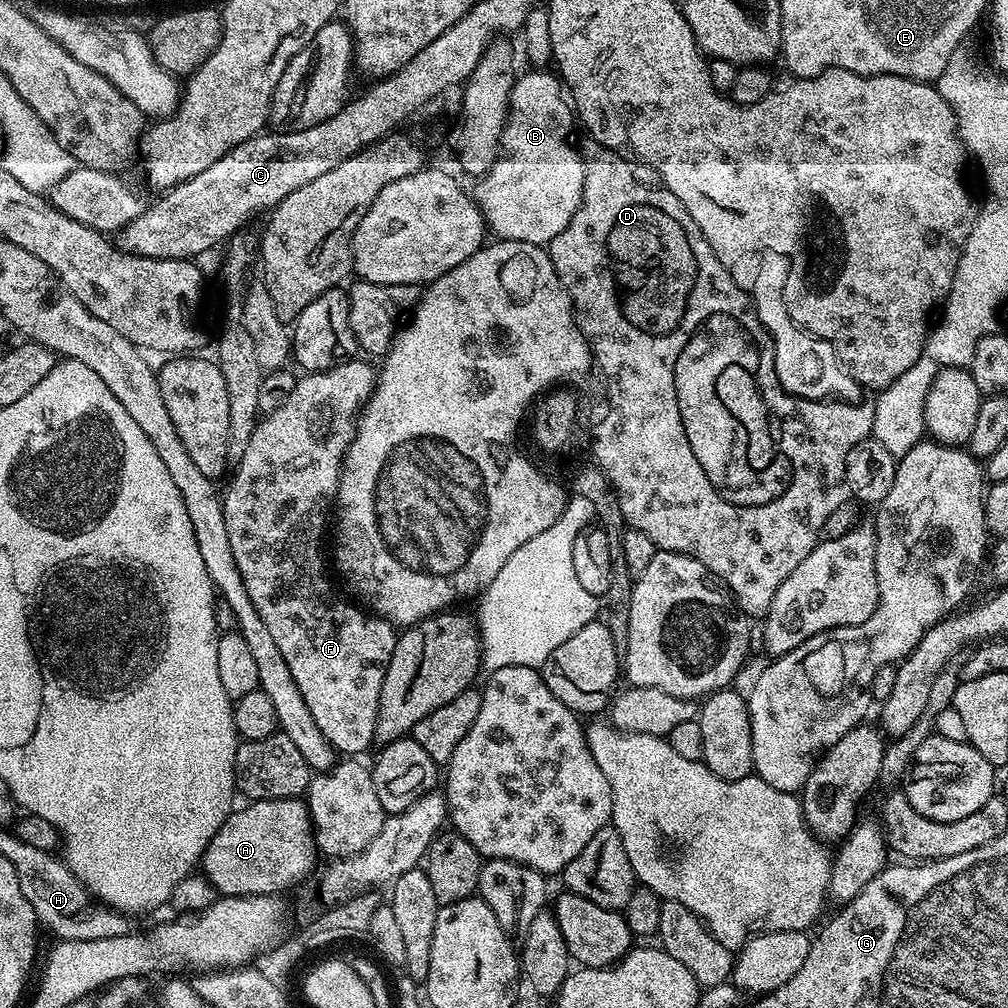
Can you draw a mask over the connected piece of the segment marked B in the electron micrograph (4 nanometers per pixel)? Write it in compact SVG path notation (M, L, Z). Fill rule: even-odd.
M548 70L532 71L536 72L528 72L525 76L523 73L516 77L508 124L504 128L503 138L500 139L503 155L494 162L494 166L485 176L475 181L474 199L484 216L487 231L491 235L493 232L493 237L546 246L554 238L558 238L558 234L562 234L566 226L570 226L574 214L580 211L580 203L584 201L584 157L581 149L577 145L575 148L564 137L572 132L574 108L562 91L559 75L551 71L544 72Z

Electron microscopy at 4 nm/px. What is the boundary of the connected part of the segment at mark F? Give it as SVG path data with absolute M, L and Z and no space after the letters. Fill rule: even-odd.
M353 358L337 364L335 368L327 368L324 372L310 372L301 375L297 379L294 390L290 390L290 398L278 406L278 410L267 413L257 423L254 434L250 434L250 446L246 446L246 454L234 465L236 472L232 476L232 481L228 484L228 489L223 489L222 499L224 506L226 532L230 538L231 553L234 554L234 562L238 566L238 572L246 586L246 593L250 596L250 601L254 604L255 610L262 618L262 623L270 630L270 638L274 638L274 646L278 646L278 651L282 653L282 658L286 658L286 666L290 666L290 674L302 694L302 702L306 702L306 710L310 710L310 718L318 726L322 738L330 745L333 753L343 754L348 758L356 758L368 747L373 747L376 738L376 719L378 718L378 702L382 698L382 678L386 678L386 666L390 666L390 654L394 654L394 646L398 635L394 625L385 620L383 616L367 614L364 616L363 607L355 608L348 604L344 596L339 596L332 589L332 580L328 577L328 572L324 569L324 512L316 508L322 507L331 509L336 498L336 488L340 484L340 469L344 467L344 456L348 452L348 447L352 445L352 438L356 435L356 421L358 413L368 403L372 396L372 390L376 386L378 375L375 367L371 368L367 364L367 359Z

